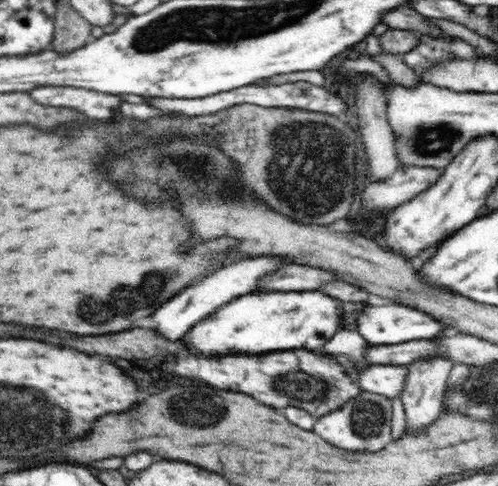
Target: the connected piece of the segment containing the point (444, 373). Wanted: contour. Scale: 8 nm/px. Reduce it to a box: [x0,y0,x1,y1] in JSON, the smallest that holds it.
[401,357,454,433]

